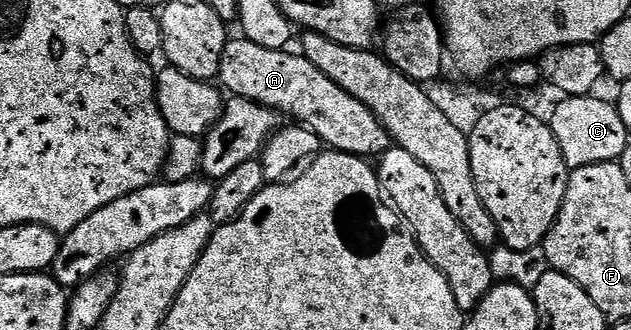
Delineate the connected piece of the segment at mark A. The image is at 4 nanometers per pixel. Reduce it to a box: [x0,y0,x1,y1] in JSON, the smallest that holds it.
[218,38,390,158]

